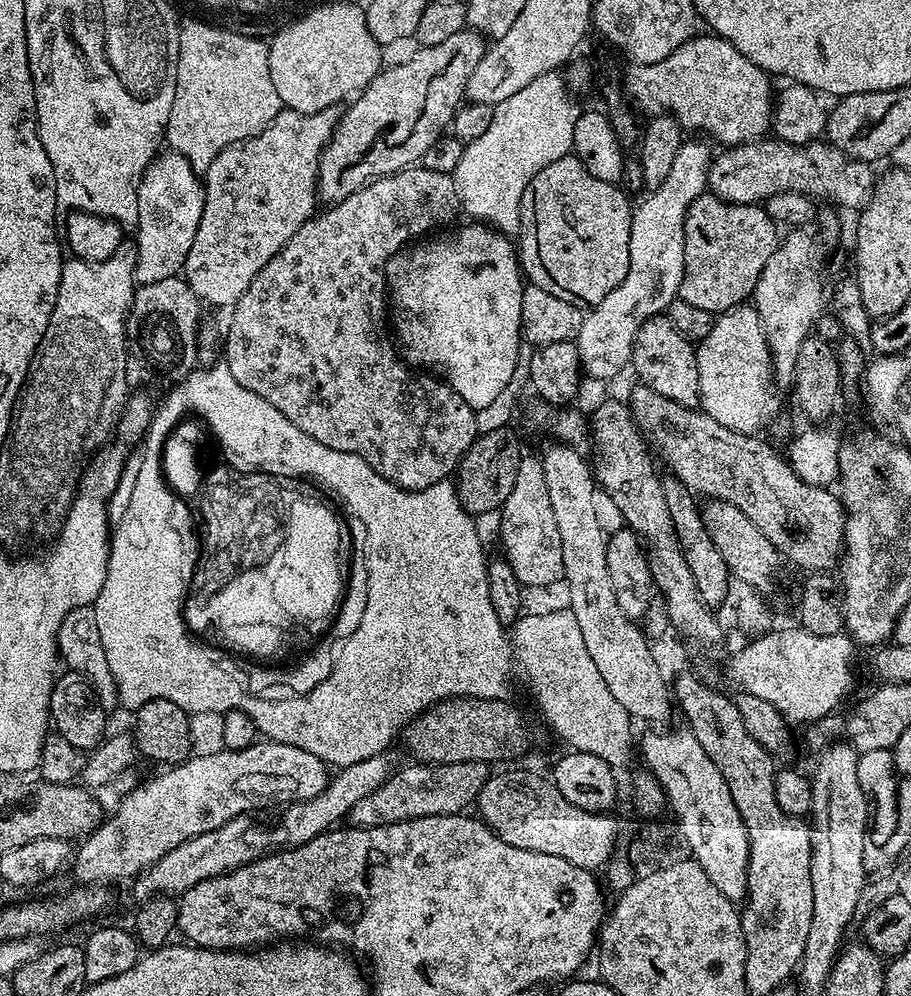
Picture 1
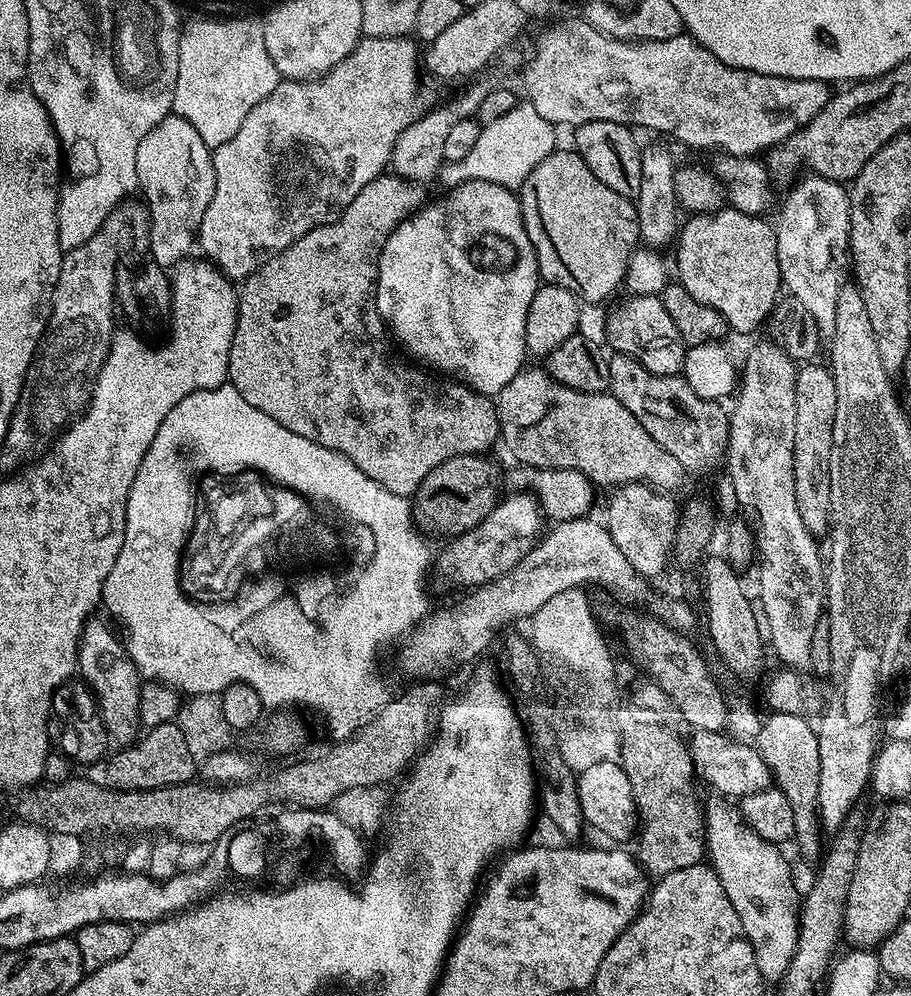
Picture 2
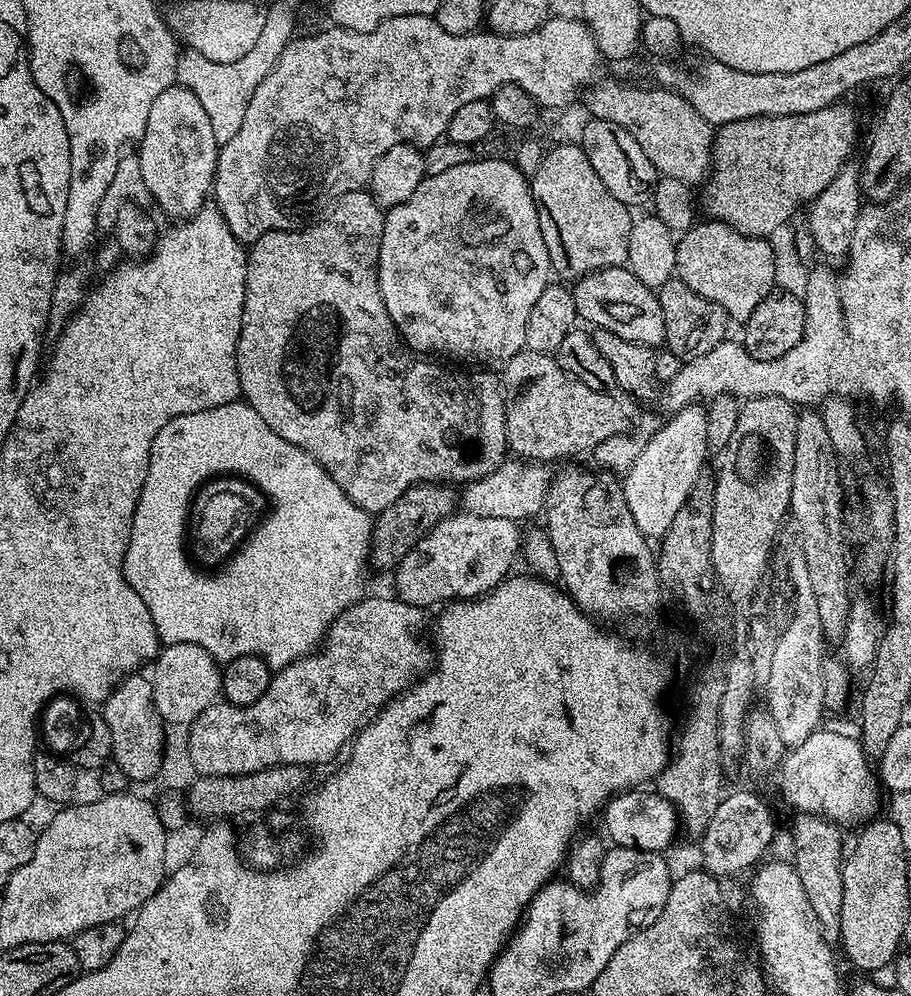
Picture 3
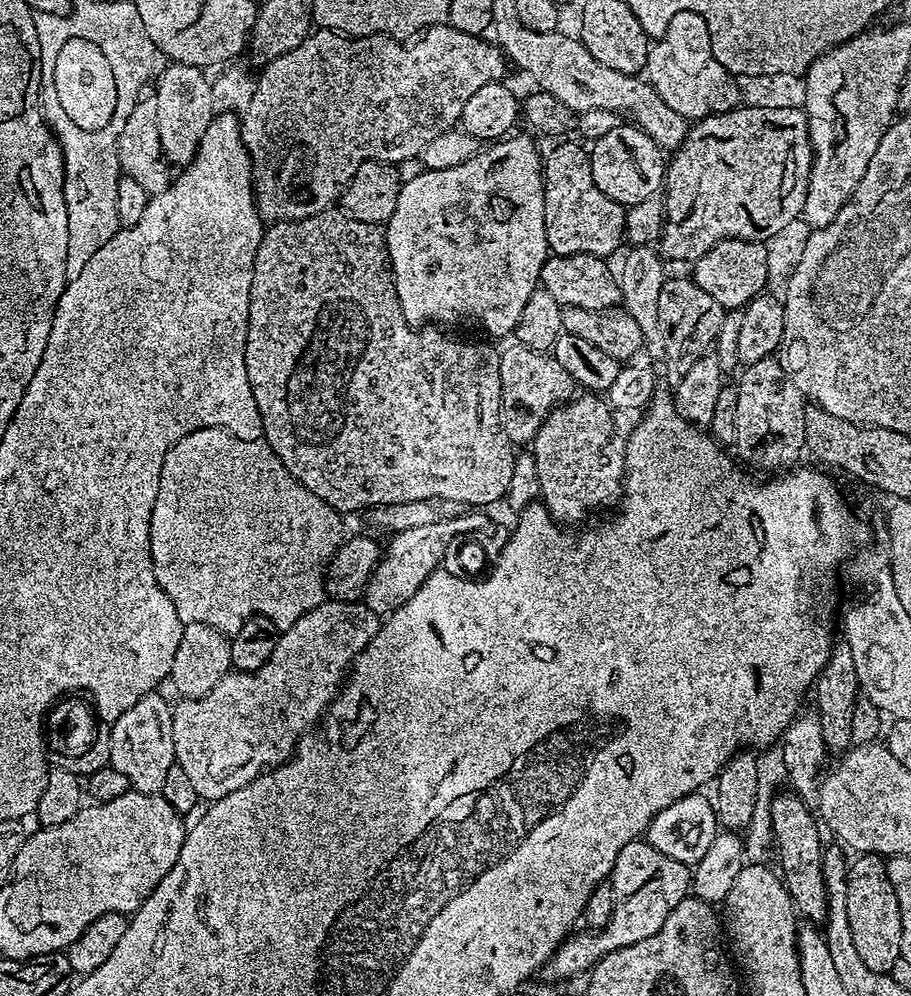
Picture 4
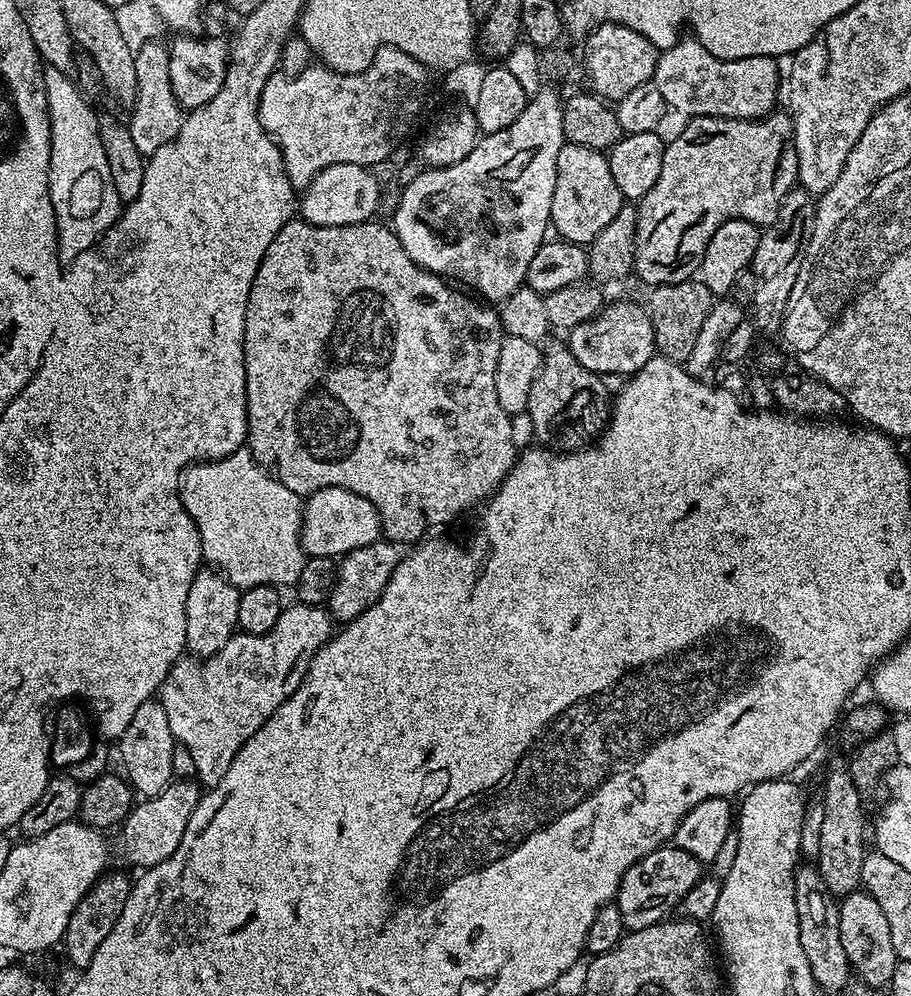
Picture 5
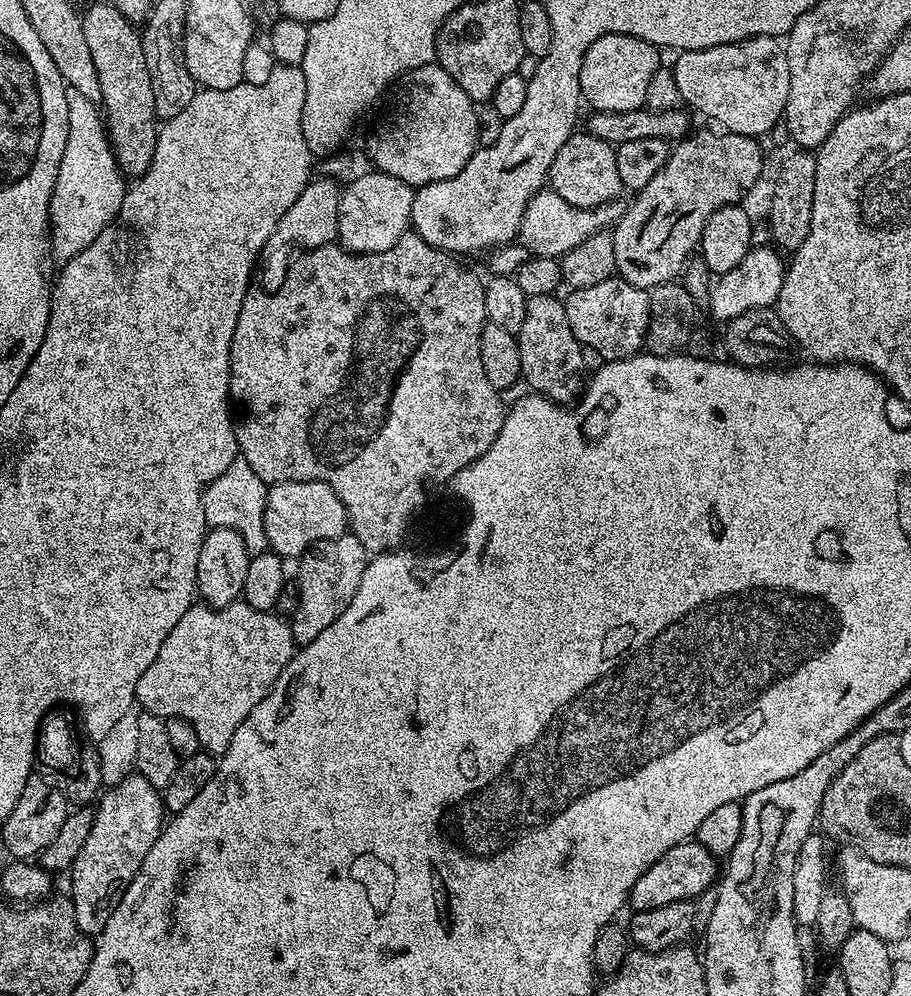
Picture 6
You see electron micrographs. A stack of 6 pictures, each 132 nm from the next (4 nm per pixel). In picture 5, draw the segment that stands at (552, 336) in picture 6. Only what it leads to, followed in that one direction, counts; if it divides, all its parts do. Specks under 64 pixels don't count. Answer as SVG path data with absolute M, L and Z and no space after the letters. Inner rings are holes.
M563 343L556 344L552 349L543 353L540 369L534 378L534 386L530 386L530 398L526 416L532 419L532 428L541 445L562 452L574 452L595 441L604 431L610 419L610 393L602 386L600 376L596 372L586 370L578 358Z

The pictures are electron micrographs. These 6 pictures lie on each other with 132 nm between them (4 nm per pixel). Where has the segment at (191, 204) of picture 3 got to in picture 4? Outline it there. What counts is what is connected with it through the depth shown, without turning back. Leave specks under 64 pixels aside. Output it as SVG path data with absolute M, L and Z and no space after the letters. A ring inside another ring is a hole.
M169 63L156 77L154 87L158 102L158 138L162 138L162 154L172 166L191 164L206 126L210 126L214 109L212 107L212 80L205 69L189 64Z

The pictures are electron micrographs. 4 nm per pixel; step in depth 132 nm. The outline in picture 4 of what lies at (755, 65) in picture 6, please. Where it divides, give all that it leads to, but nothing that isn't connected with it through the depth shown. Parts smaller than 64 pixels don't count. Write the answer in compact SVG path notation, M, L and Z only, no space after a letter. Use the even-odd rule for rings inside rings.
M690 10L670 18L666 34L649 45L645 79L660 98L684 119L695 122L707 116L729 112L740 102L739 83L713 56L706 20Z

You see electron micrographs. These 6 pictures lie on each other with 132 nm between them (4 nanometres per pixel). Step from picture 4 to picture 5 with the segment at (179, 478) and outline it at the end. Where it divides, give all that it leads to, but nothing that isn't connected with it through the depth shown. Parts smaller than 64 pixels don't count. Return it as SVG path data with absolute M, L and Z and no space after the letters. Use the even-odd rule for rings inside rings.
M247 447L221 460L202 460L191 465L180 482L180 500L198 526L201 557L207 563L209 560L213 569L223 570L229 584L241 590L263 584L296 585L306 559L301 548L304 522L301 497L294 490L282 486L280 479L273 476L269 469L263 468Z

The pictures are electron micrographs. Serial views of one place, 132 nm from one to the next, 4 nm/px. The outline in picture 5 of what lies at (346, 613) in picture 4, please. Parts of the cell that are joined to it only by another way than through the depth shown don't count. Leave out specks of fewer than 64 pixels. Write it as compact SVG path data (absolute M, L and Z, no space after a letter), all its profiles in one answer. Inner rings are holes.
M292 602L285 607L278 622L274 622L272 632L255 636L237 631L218 654L176 661L160 686L158 699L162 710L166 710L166 719L170 721L170 730L177 744L186 746L186 750L194 754L195 779L205 789L213 788L222 779L226 770L230 770L230 762L234 762L234 754L238 754L245 742L272 717L274 710L286 702L288 695L298 690L314 654L318 654L320 647L333 635L334 621L327 607Z

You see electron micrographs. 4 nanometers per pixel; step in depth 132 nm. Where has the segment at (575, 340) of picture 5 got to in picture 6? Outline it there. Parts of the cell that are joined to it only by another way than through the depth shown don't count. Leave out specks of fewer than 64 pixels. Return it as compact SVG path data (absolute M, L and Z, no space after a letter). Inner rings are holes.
M613 278L598 282L598 286L571 289L567 294L563 297L566 319L580 345L598 350L605 362L631 361L644 348L650 318L650 296L645 289Z

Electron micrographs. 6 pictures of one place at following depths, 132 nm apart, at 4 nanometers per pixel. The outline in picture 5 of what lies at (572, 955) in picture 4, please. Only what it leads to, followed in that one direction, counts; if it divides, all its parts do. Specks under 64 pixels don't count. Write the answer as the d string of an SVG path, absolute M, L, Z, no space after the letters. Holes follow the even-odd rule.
M661 846L655 848L650 854L646 854L638 862L634 862L634 866L630 866L630 870L626 870L626 874L620 883L620 891L617 892L615 903L620 905L620 913L624 919L625 929L635 930L637 928L645 928L651 924L659 924L661 920L669 915L671 908L675 909L685 894L691 890L697 882L702 879L701 861L695 860L690 854L686 854L686 850L675 846Z

